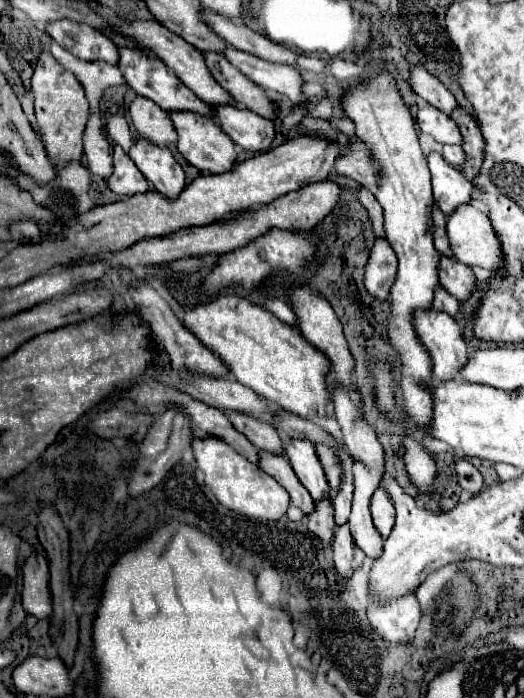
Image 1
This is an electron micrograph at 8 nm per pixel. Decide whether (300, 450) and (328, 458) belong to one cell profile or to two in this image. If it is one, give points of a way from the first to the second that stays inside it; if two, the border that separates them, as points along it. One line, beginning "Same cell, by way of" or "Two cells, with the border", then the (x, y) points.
Two cells, with the border (315, 444), (316, 453), (319, 455), (320, 463), (324, 468), (328, 480), (328, 485), (330, 486), (331, 494), (333, 496)

